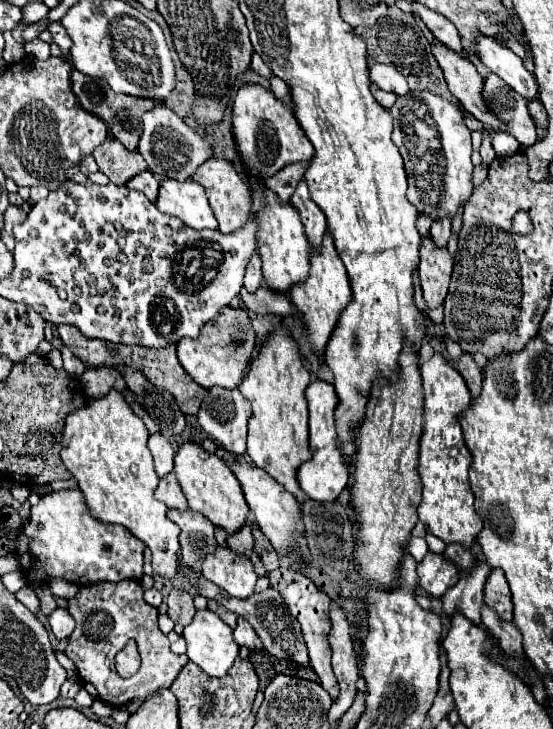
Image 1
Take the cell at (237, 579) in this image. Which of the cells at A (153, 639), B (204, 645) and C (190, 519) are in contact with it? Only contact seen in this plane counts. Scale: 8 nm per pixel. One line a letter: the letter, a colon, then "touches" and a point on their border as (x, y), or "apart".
A: apart
B: apart
C: touches (210, 553)

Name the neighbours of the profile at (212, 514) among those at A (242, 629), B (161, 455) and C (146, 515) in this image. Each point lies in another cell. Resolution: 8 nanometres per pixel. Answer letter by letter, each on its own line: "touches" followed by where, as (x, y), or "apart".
A: apart
B: touches (173, 462)
C: apart

